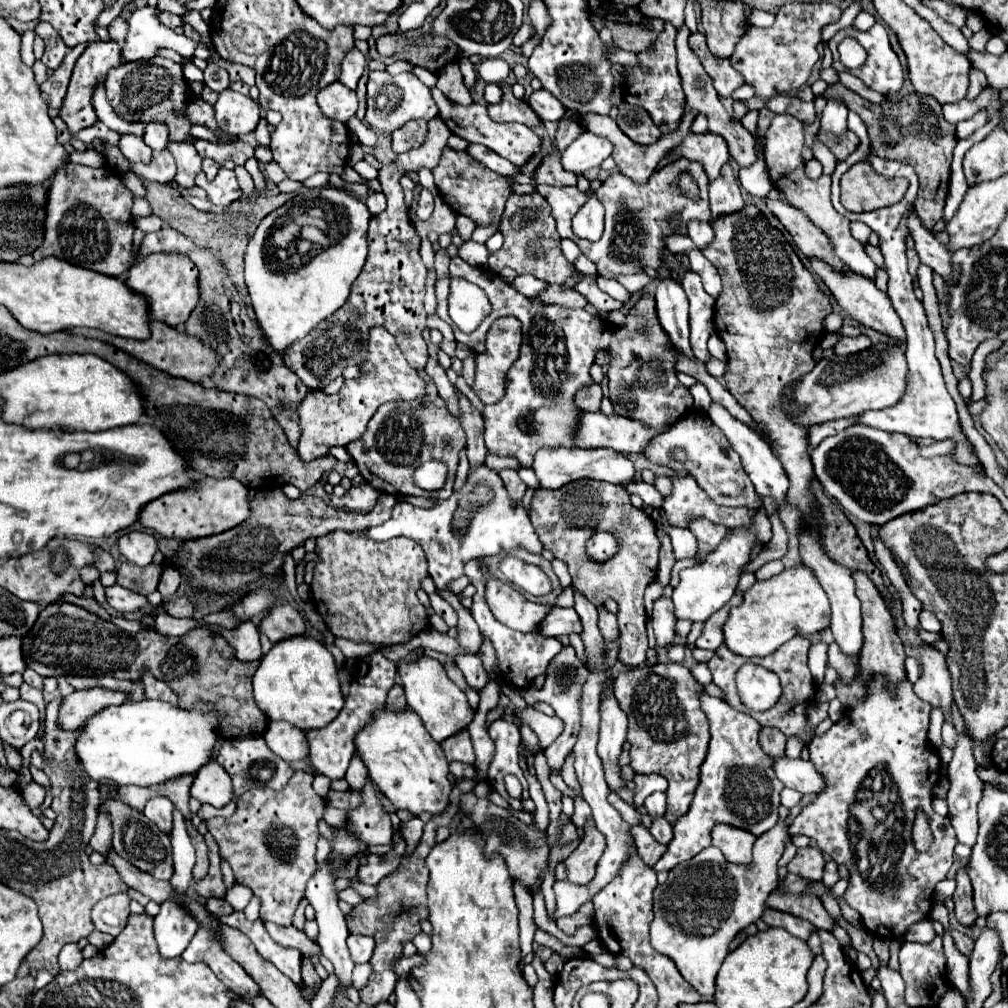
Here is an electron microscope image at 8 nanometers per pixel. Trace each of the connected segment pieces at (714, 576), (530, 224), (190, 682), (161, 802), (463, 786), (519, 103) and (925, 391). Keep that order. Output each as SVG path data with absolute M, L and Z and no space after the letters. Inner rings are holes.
M758 512L754 516L754 526L750 530L734 528L730 536L722 540L722 544L706 558L706 562L686 568L680 572L680 584L672 592L672 600L676 606L676 620L690 620L690 622L706 622L714 612L718 612L736 592L740 568L750 562L750 548L756 540L762 544L768 544L772 538L770 532L770 520L766 518L766 512Z
M538 192L522 196L512 194L506 200L506 210L500 220L500 232L504 234L504 246L488 258L488 268L492 272L500 272L504 266L510 266L518 274L532 274L548 284L564 284L568 278L580 282L584 278L582 272L578 272L574 264L564 258L550 204Z
M54 602L38 614L38 622L22 638L22 654L28 668L40 676L58 678L78 674L138 680L142 678L142 670L150 670L154 678L164 680L178 694L180 708L190 708L202 702L212 710L218 710L218 734L222 738L258 738L268 726L266 714L262 714L252 698L250 680L258 662L236 660L228 642L224 638L214 640L204 626L192 628L186 644L184 638L164 636L154 628L142 628L138 634L128 634L80 606Z
M150 798L150 802L146 802L144 806L144 816L148 820L152 820L162 832L170 832L172 828L172 810L174 810L174 804L168 800L168 798Z
M458 780L454 784L450 795L450 798L452 798L450 806L424 826L424 834L422 834L420 842L416 844L416 850L412 854L404 854L398 870L394 874L388 874L386 880L378 882L378 886L376 886L378 896L376 898L366 898L362 904L354 906L352 912L346 916L350 934L364 934L364 936L374 936L376 938L374 956L370 960L372 974L370 974L368 984L360 990L360 1000L362 1002L366 1002L370 1006L376 1006L378 1002L388 1000L388 996L394 992L394 986L398 982L398 976L394 974L394 964L402 956L404 942L412 942L422 932L420 922L428 918L428 906L426 906L428 868L424 864L424 858L428 856L428 852L436 844L436 840L434 840L436 828L438 826L450 826L450 822L457 813L460 796L471 792L476 784L478 782L474 782L474 780Z
M502 82L500 86L502 86L504 96L502 96L500 104L490 104L488 106L490 118L494 122L518 122L531 129L540 126L540 118L534 114L534 110L524 100L518 100L512 94L510 84Z
M854 112L848 114L848 128L860 138L860 144L858 144L858 150L854 150L854 154L850 154L850 158L846 158L846 162L838 162L836 164L836 170L832 174L832 204L834 208L844 214L848 220L862 220L864 224L868 224L878 236L880 236L880 250L884 254L884 260L886 260L886 272L890 276L888 280L888 296L906 328L906 360L908 360L908 390L906 390L906 396L896 404L896 406L890 406L890 408L884 408L884 410L868 410L866 414L858 414L854 416L856 424L864 424L864 426L872 426L872 428L878 428L878 430L886 430L886 432L902 432L902 434L908 434L912 438L934 438L934 440L944 440L944 438L954 438L956 440L956 448L954 448L954 458L960 462L960 464L968 464L968 466L978 466L978 458L972 450L972 444L966 440L966 436L962 434L962 428L960 428L960 422L958 422L958 412L956 412L956 404L950 396L950 392L946 390L944 386L944 380L942 380L942 372L940 372L940 362L934 354L934 336L932 336L932 330L928 326L928 318L926 318L926 310L922 306L922 302L916 298L914 294L914 286L912 286L912 276L908 274L908 264L906 264L906 240L910 238L910 232L906 226L902 226L904 218L908 216L908 212L914 208L914 200L916 200L916 194L918 194L918 176L914 172L914 168L906 162L892 162L892 160L884 160L884 158L878 158L878 156L872 156L870 154L870 162L874 166L874 170L878 174L882 174L884 178L896 178L896 176L904 176L908 178L910 186L908 186L908 192L906 196L902 198L902 202L894 204L894 206L886 206L886 208L878 208L878 210L872 210L872 212L862 212L862 214L854 214L854 212L848 212L842 204L840 204L840 178L842 174L852 166L856 164L858 160L866 160L868 158L868 150L870 150L870 140L868 139L867 127L862 118Z

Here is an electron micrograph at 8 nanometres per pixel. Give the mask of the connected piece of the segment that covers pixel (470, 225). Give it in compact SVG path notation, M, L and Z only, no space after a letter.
M458 214L458 218L456 218L456 230L458 230L458 234L460 234L464 240L470 240L474 228L476 228L476 222L474 222L472 218Z

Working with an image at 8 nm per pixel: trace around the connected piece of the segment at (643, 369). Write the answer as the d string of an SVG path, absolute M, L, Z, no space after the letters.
M642 296L628 312L626 324L612 338L610 356L610 398L618 416L634 418L644 426L660 430L692 410L692 396L676 378L674 350L670 350L670 340L658 322L652 298Z

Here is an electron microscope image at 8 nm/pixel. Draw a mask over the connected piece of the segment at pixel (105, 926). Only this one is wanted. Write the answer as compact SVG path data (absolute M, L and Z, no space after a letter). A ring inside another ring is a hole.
M112 894L100 900L92 908L92 922L96 930L118 936L126 926L130 914L130 896L128 894Z

